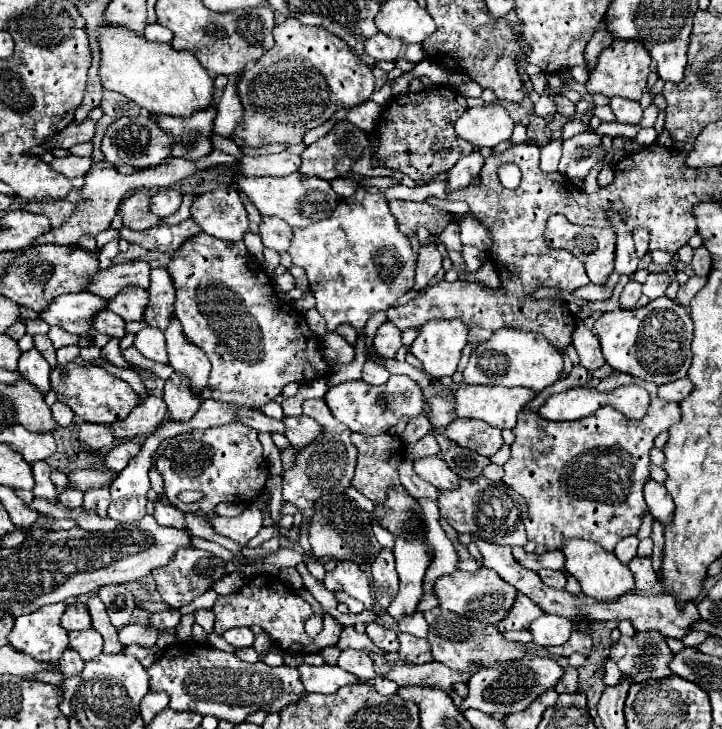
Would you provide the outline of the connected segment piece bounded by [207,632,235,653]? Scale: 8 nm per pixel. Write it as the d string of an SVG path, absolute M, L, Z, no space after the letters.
M215 632L214 633L210 633L210 635L208 635L208 642L209 644L217 649L226 651L226 652L235 652L235 648L230 645L228 642L226 642L226 640L220 636L217 635Z

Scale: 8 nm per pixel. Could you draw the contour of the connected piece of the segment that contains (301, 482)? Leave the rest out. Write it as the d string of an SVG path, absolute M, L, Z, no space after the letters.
M310 399L304 401L304 415L316 419L322 427L322 435L312 441L312 445L306 445L304 449L300 449L300 453L296 455L296 461L292 465L292 469L284 471L284 501L296 505L300 509L300 513L304 515L304 519L310 523L312 521L312 511L314 511L314 503L328 493L342 493L350 487L350 481L354 477L354 467L356 467L356 447L350 441L350 429L336 421L332 417L332 411L328 409L324 399Z

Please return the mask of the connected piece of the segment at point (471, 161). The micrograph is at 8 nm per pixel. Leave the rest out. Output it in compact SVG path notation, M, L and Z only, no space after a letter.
M470 153L466 157L462 157L446 175L446 191L452 193L456 189L462 189L470 183L470 179L474 175L478 175L478 171L484 165L484 157L480 153Z

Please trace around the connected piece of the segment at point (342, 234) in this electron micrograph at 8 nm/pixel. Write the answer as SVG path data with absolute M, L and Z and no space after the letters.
M358 189L356 195L342 199L336 211L306 229L292 229L292 245L288 249L292 263L300 265L310 281L310 291L316 297L316 309L328 323L328 331L334 331L342 323L350 323L356 331L362 331L366 321L378 313L390 309L402 295L412 289L412 279L416 273L416 257L410 241L398 231L396 219L388 209L388 201L382 193L368 193Z

